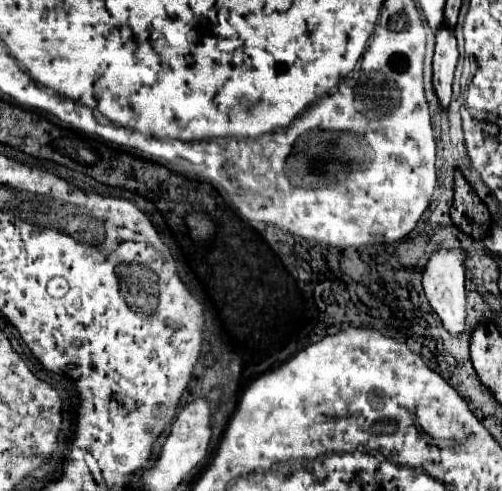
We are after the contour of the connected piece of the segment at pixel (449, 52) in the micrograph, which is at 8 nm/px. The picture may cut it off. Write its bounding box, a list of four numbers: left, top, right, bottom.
[433,23,459,107]

